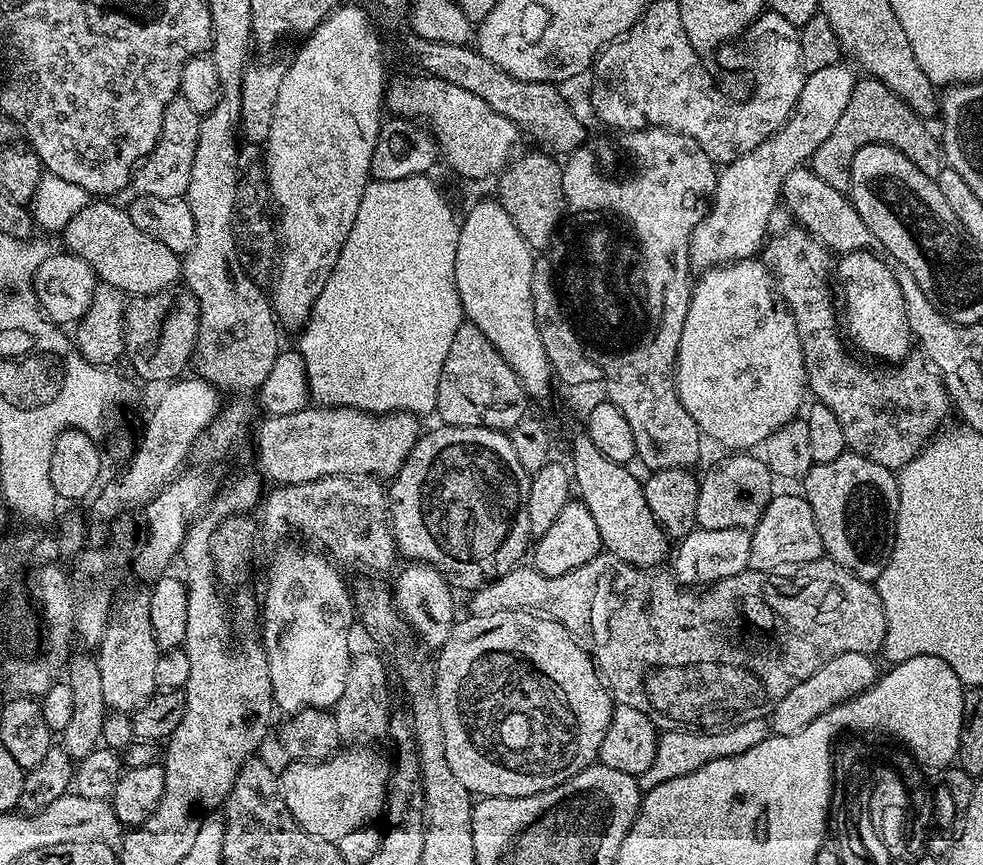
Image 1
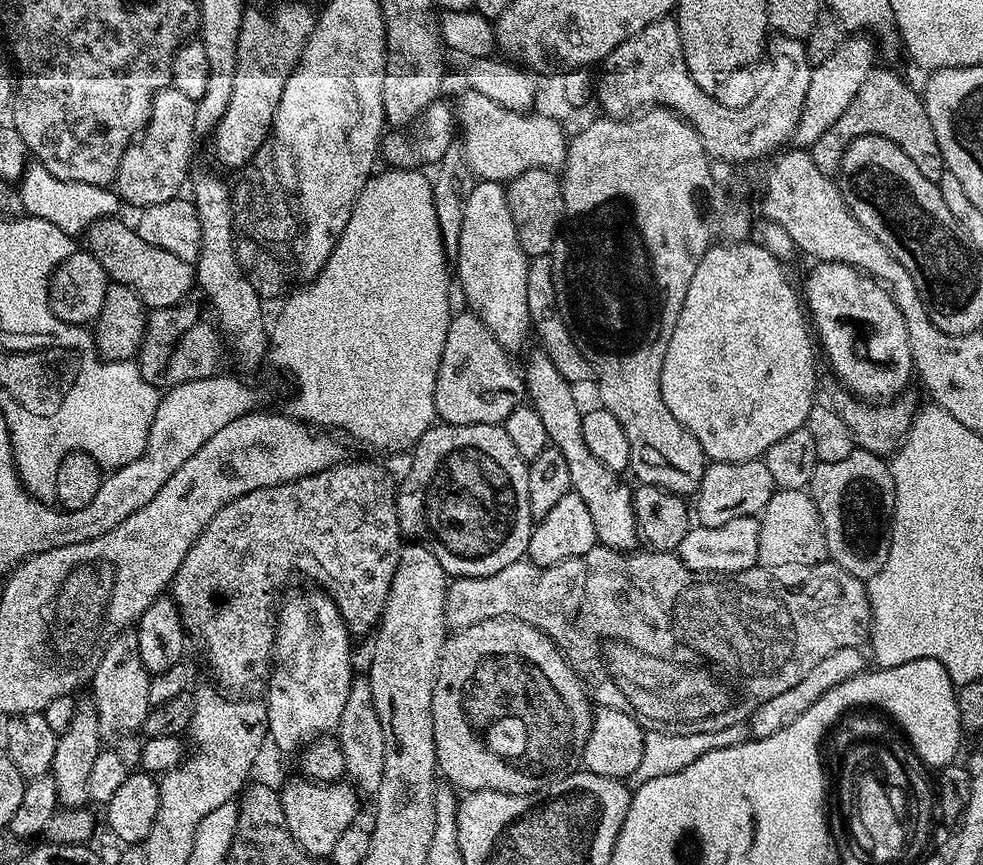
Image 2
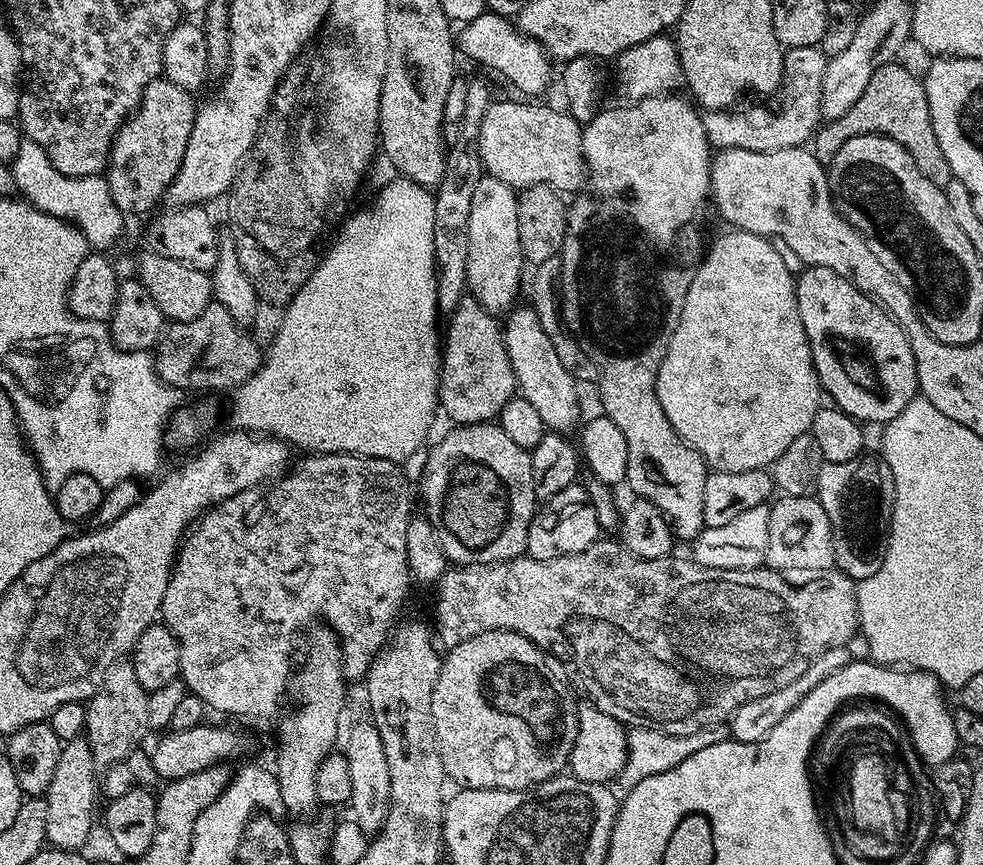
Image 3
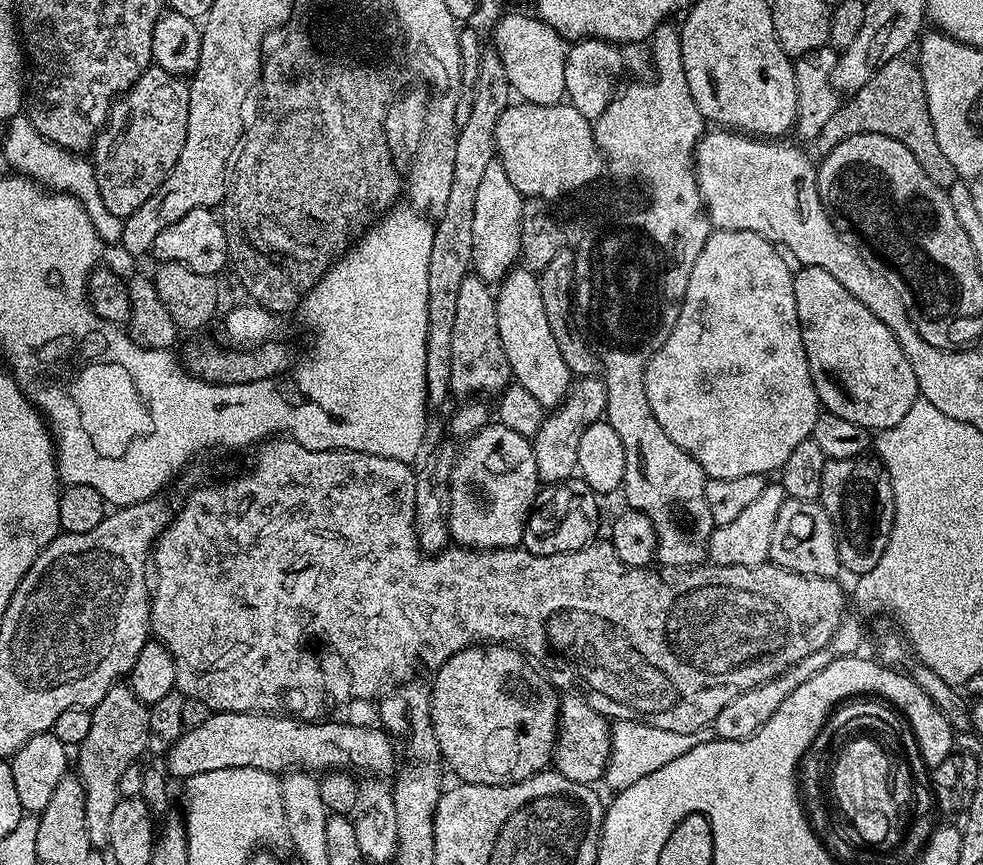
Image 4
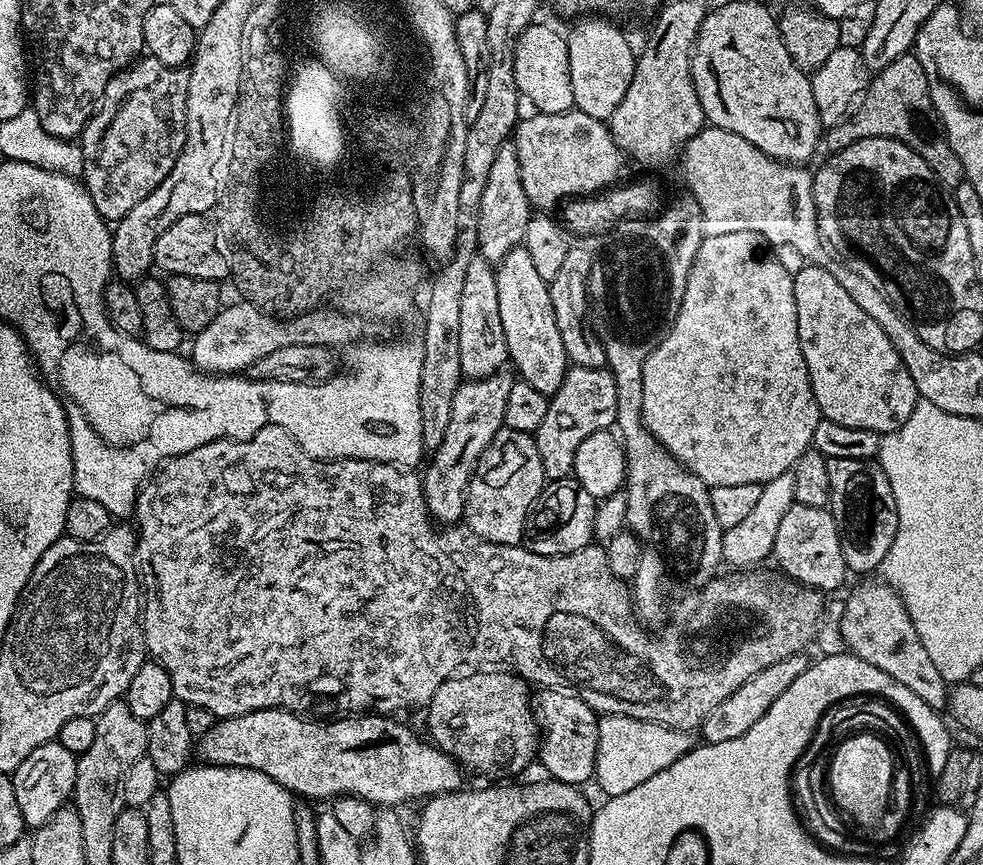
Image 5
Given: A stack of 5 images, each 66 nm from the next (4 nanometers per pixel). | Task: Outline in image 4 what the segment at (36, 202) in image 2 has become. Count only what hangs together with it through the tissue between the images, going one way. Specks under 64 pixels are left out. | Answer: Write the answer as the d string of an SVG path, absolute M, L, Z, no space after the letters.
M27 115L13 116L7 121L6 128L8 133L4 136L2 154L6 158L9 169L13 173L27 176L42 188L63 192L65 196L73 196L86 210L86 214L90 214L90 222L94 222L94 230L101 242L105 246L119 245L124 221L121 217L110 214L102 204L102 194L98 194L98 178L93 161L77 153L67 152L66 149L47 140L42 134L38 134L38 130L34 130Z

